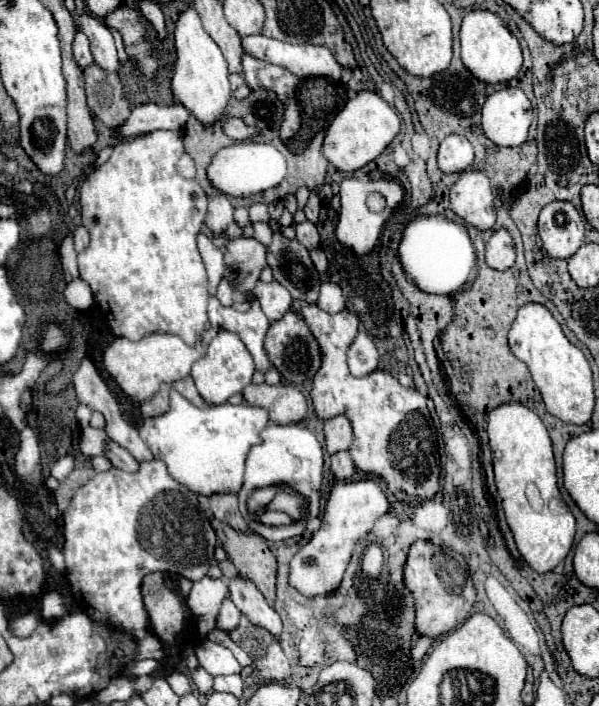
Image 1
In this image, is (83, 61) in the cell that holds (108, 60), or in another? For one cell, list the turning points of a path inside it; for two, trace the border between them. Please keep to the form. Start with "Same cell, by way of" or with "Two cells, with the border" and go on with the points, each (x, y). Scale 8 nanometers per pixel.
Two cells, with the border (77, 32), (84, 33), (84, 35), (86, 35), (86, 37), (89, 39), (90, 49), (92, 50), (92, 55), (94, 56), (95, 64)

